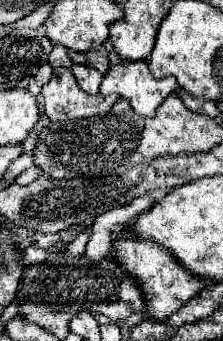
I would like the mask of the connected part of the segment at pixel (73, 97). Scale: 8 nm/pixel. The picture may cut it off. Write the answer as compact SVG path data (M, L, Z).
M56 67L54 77L42 87L44 97L44 111L50 121L70 121L70 119L86 119L92 115L104 115L112 109L118 101L118 95L102 97L102 95L88 95L84 93L76 77L70 69Z

